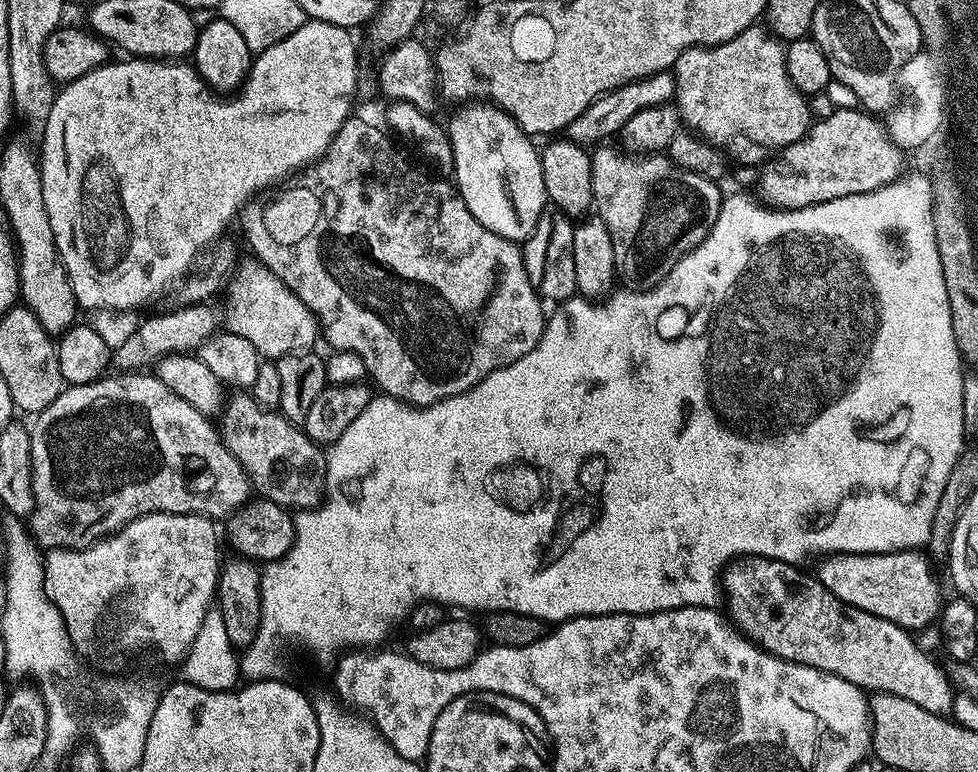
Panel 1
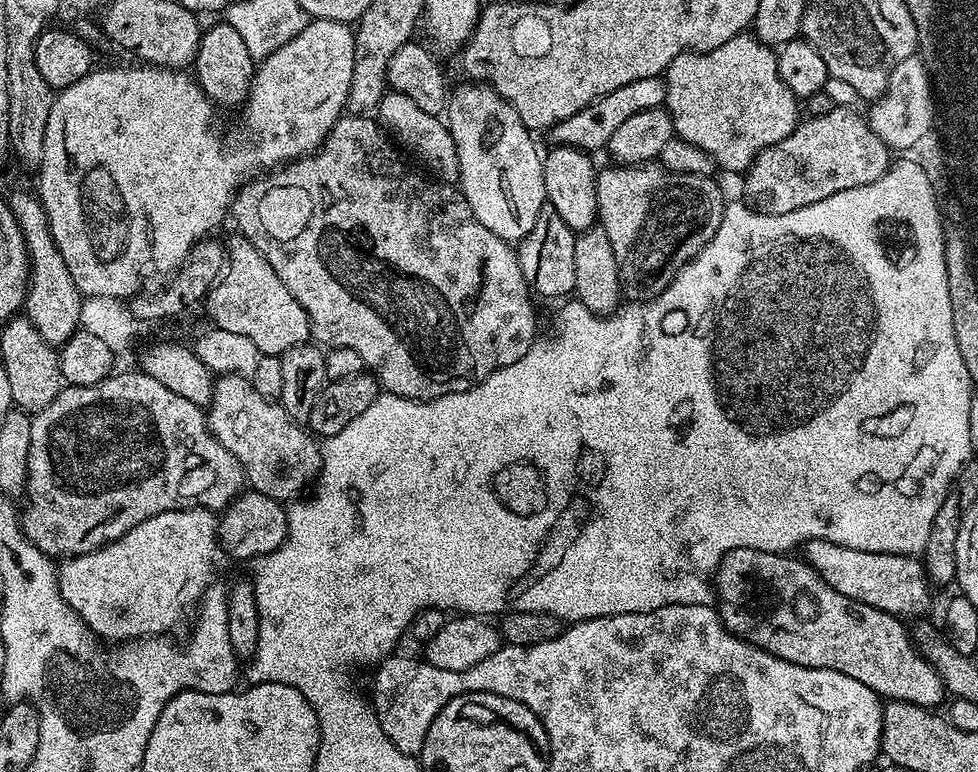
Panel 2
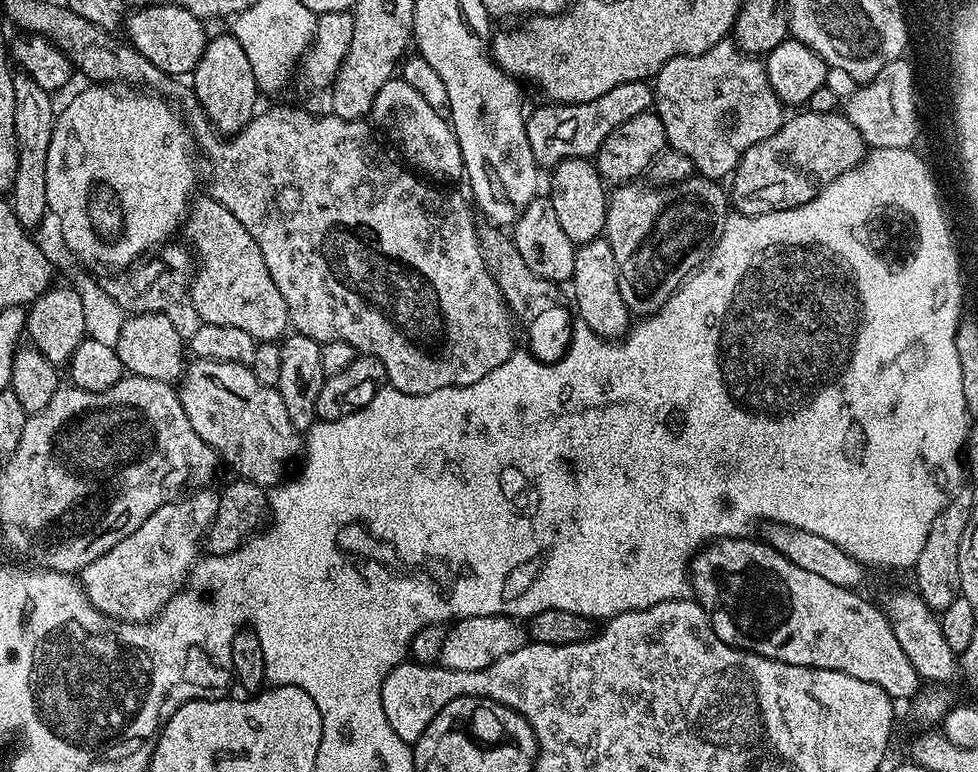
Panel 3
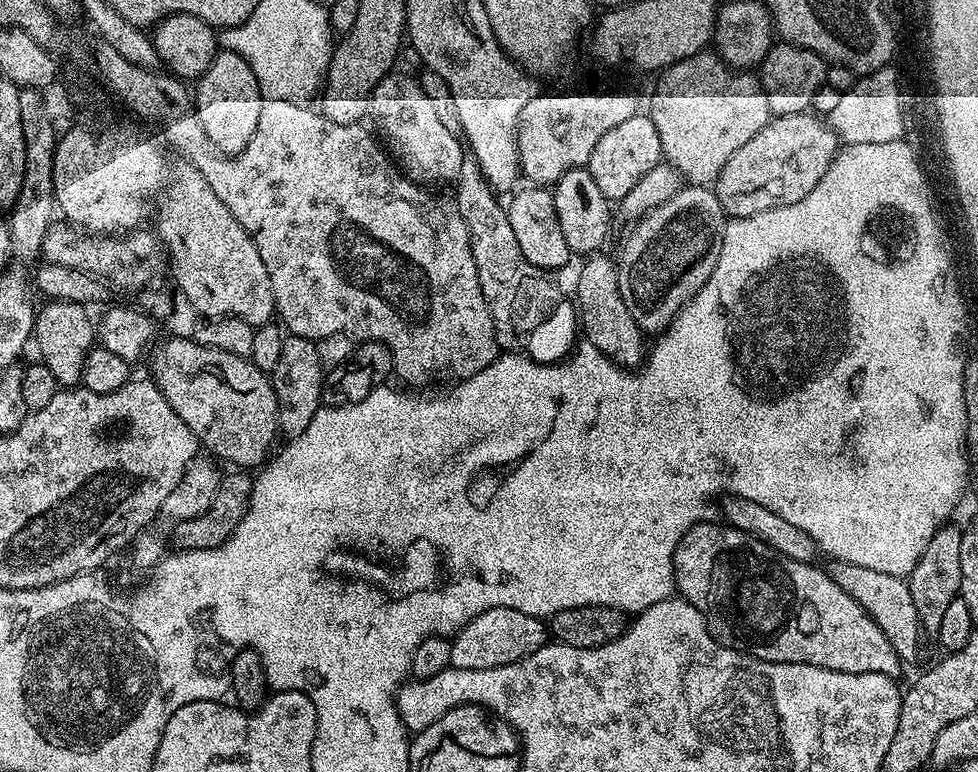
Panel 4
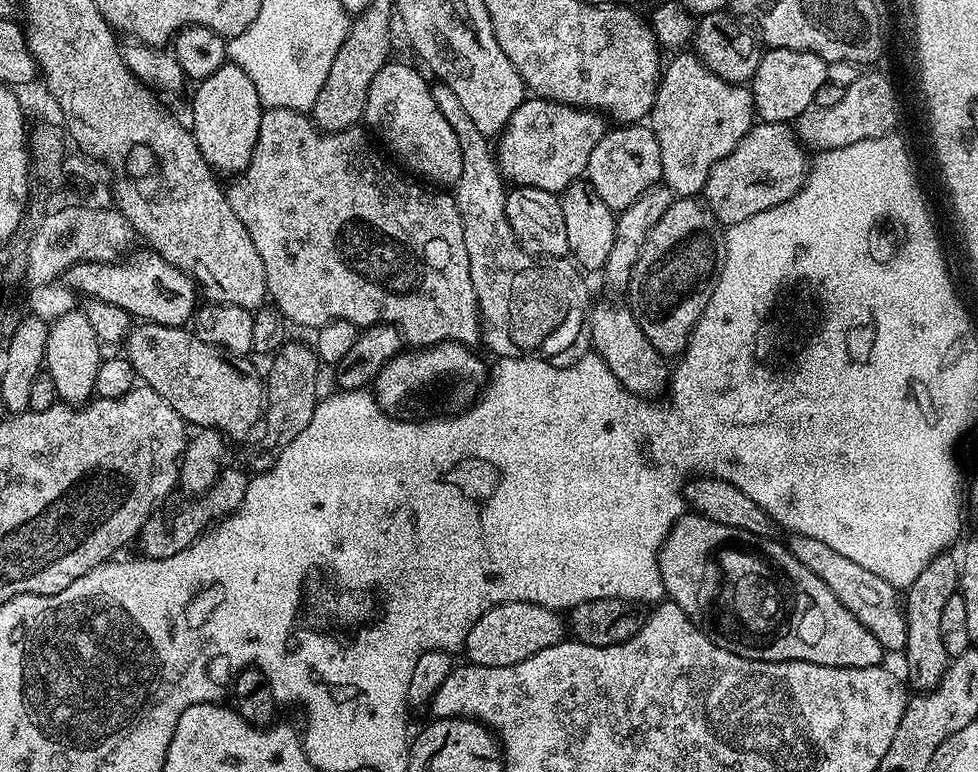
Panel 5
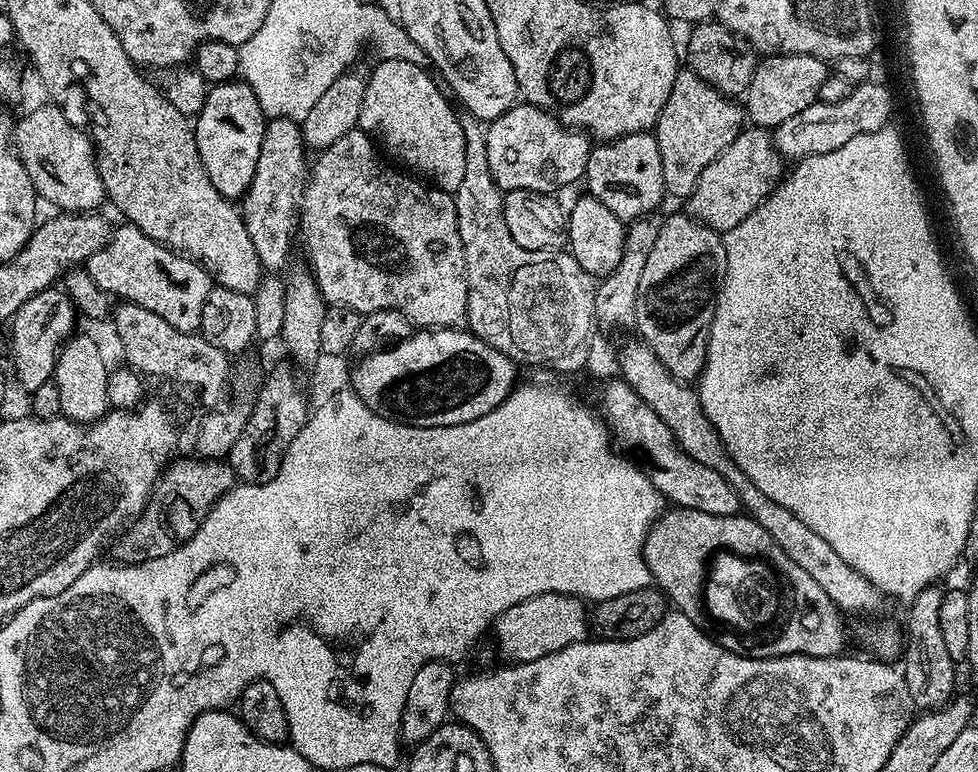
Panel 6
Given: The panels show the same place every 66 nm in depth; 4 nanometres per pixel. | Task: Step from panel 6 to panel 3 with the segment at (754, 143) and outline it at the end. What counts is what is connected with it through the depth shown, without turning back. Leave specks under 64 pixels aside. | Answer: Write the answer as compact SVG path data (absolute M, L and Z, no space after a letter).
M800 110L797 116L789 115L784 125L770 138L750 146L746 154L738 162L735 172L730 177L730 204L739 215L761 216L771 212L781 212L802 206L810 202L834 178L846 174L854 166L858 166L866 155L866 145L862 134L848 121L847 115L839 111L830 114L818 114L807 110Z

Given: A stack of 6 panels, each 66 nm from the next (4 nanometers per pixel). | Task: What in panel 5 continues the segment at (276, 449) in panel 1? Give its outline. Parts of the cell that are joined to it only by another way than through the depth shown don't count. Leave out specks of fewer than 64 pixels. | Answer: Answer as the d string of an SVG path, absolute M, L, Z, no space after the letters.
M145 321L130 330L125 346L125 357L134 366L137 377L169 402L185 423L223 431L231 441L251 437L261 423L266 403L261 377L259 380L254 373L244 372L229 353L202 341L195 331Z

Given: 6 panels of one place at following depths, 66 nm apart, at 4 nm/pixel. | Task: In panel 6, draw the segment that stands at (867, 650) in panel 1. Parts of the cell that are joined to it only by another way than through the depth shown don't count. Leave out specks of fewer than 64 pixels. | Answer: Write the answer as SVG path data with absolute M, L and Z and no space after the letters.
M669 507L646 534L642 557L655 587L676 603L675 611L686 614L694 626L734 654L765 660L775 656L838 656L845 651L845 617L840 609L830 602L826 590L806 570L786 558L782 546L747 514L723 516Z

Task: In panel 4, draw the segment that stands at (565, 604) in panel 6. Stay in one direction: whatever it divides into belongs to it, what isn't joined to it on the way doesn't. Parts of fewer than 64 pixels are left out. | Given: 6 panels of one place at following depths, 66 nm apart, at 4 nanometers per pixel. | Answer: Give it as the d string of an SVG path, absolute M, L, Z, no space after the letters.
M495 608L478 614L466 626L462 626L459 632L450 640L450 665L462 670L490 670L494 666L506 666L510 662L518 662L534 650L543 648L546 643L546 624L541 617L522 614L522 610L510 610L509 608Z

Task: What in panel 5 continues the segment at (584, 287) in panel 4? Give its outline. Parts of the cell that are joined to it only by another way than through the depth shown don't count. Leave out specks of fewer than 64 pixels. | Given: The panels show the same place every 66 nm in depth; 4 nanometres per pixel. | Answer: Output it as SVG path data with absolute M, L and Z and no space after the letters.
M600 304L591 309L586 325L591 347L595 355L606 362L606 366L618 378L621 388L633 392L635 396L656 398L660 391L670 384L670 368L665 357L652 345L650 338L642 334L642 326L634 318L632 309L620 304Z

